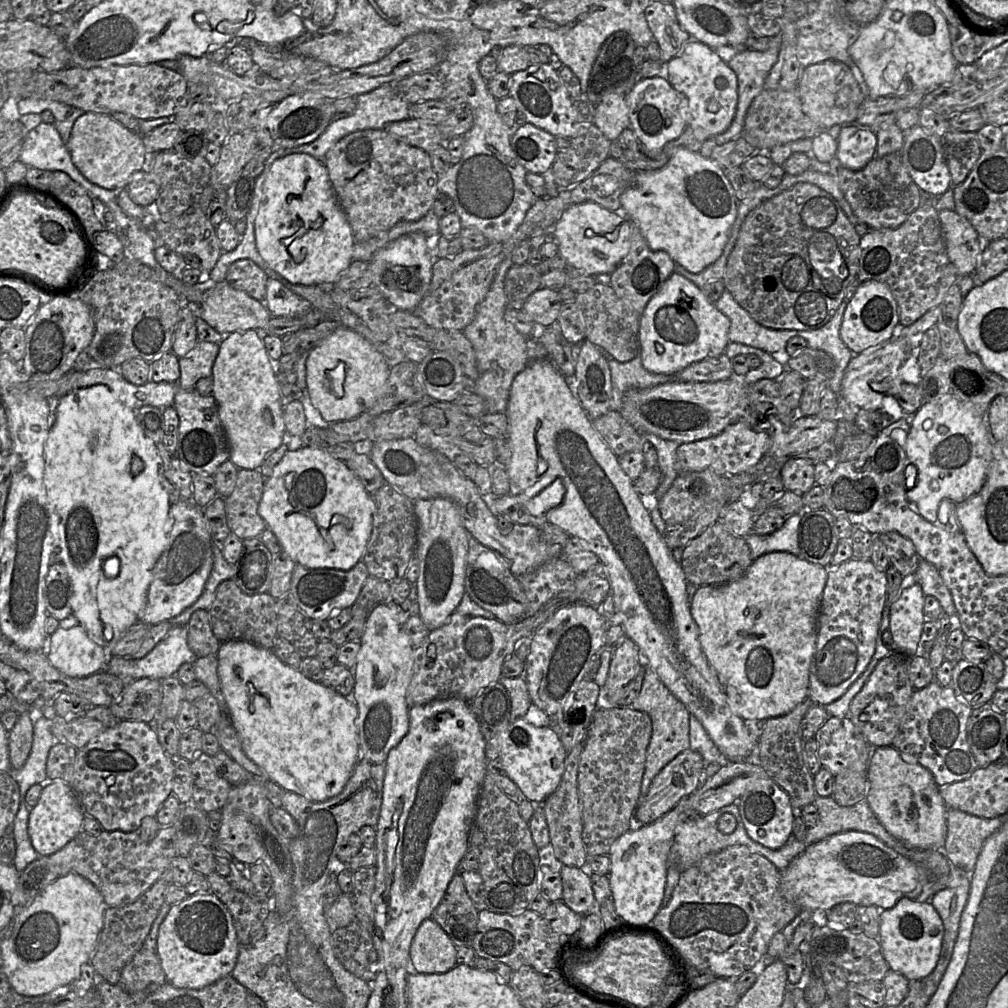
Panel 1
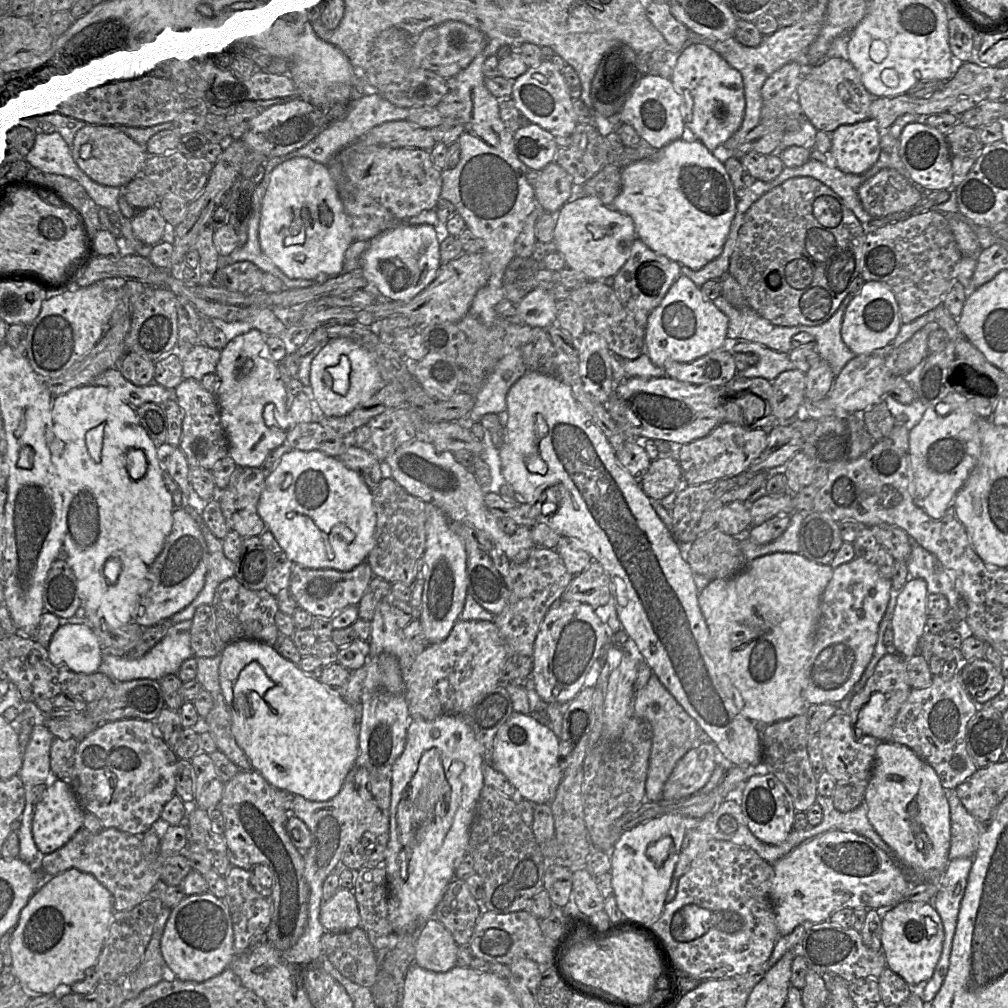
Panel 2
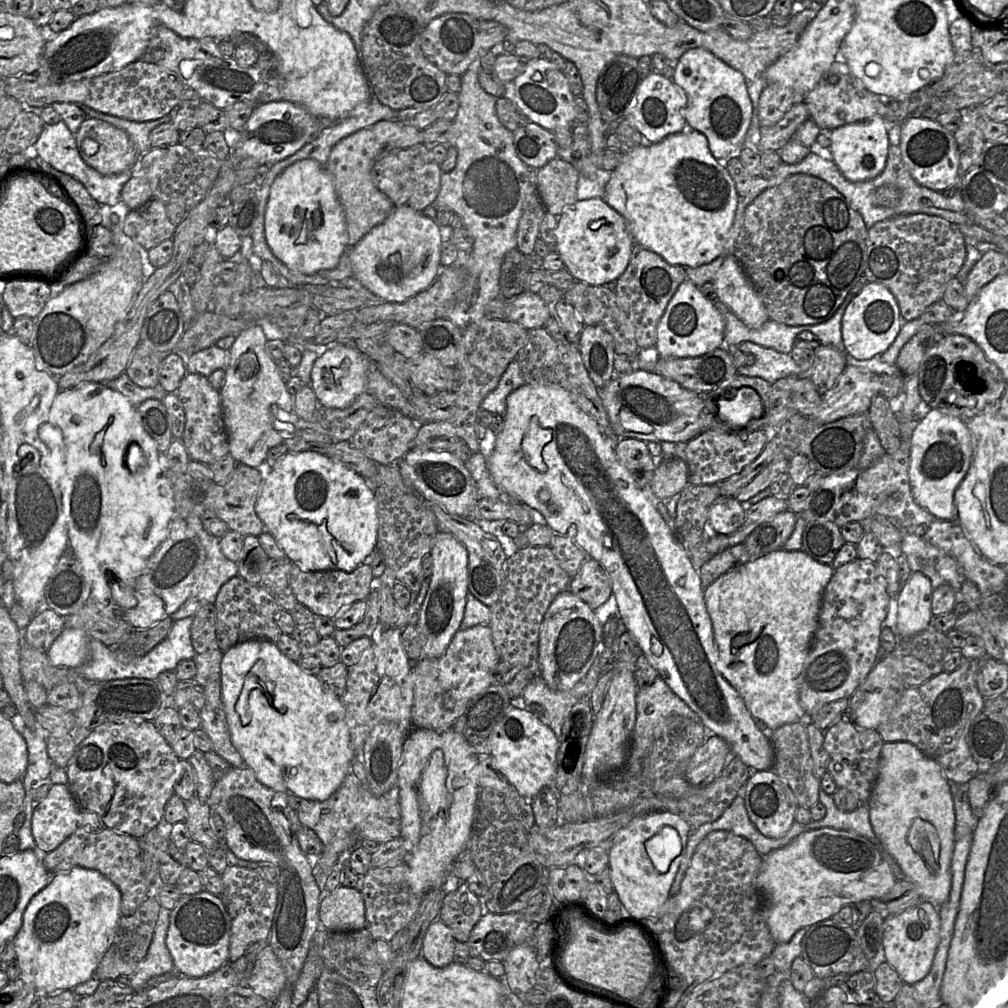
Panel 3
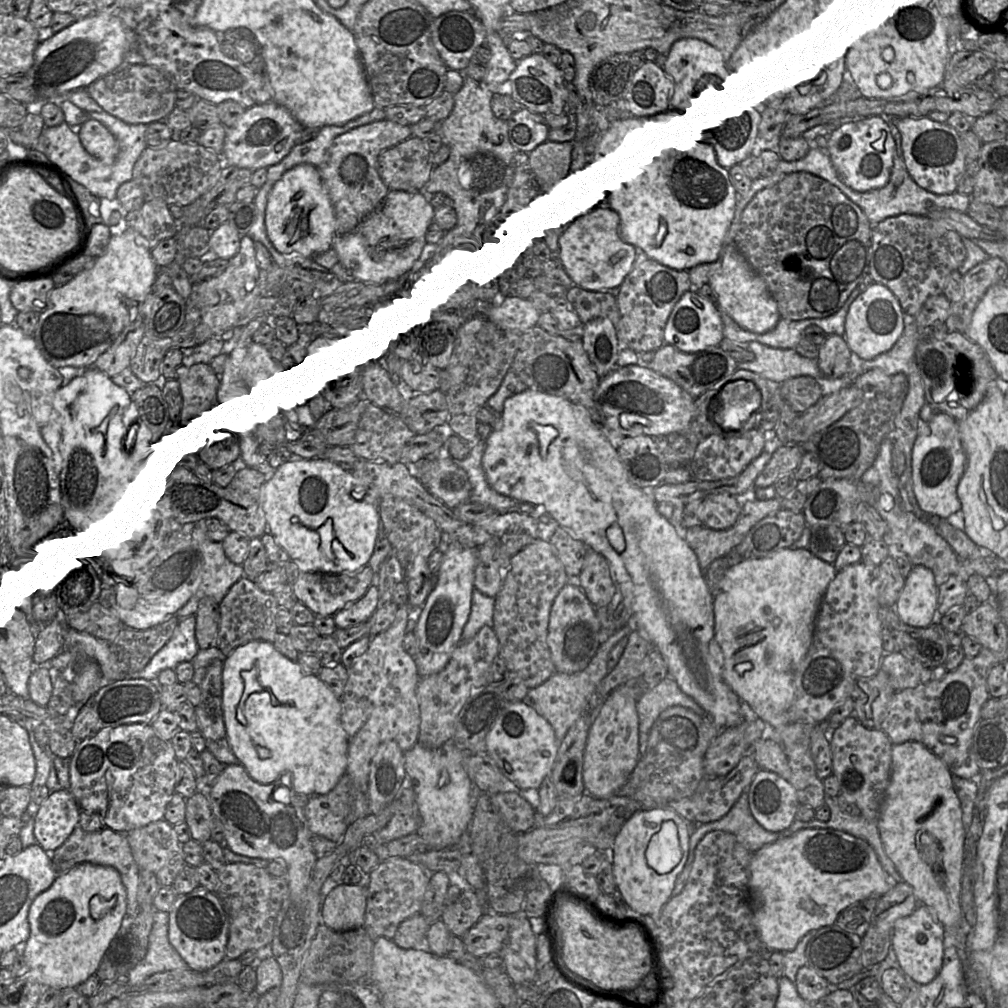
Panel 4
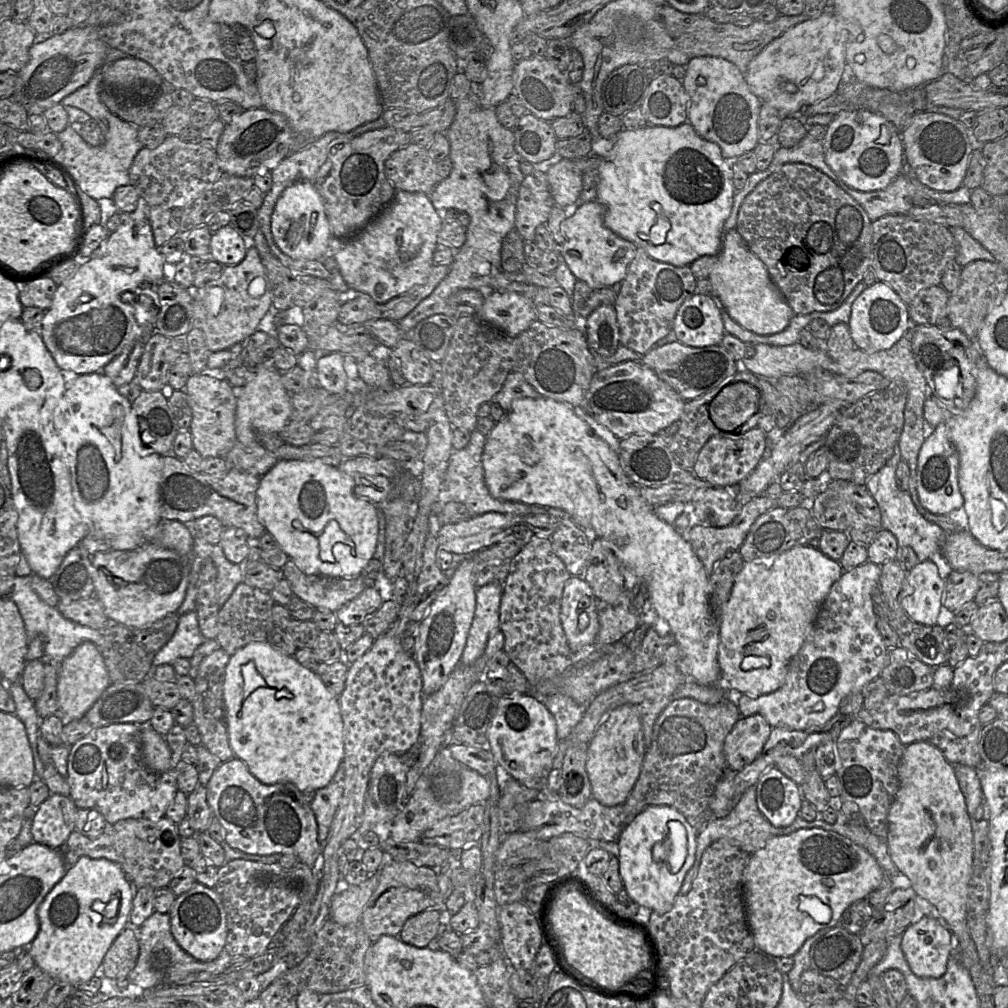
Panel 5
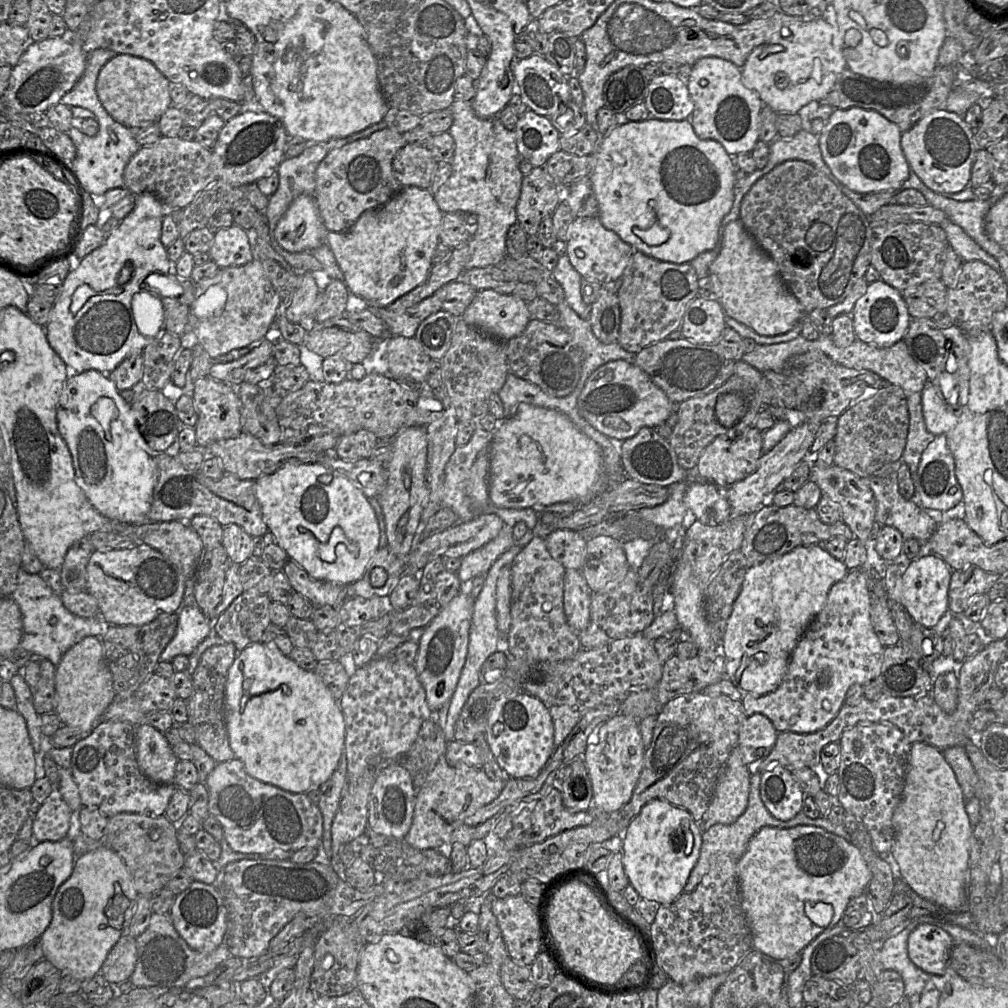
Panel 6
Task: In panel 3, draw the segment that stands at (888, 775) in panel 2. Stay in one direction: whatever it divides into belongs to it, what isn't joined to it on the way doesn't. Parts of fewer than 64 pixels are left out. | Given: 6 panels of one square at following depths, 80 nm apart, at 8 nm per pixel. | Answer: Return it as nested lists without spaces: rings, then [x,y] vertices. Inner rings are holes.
[[[884,742],[877,780],[866,804],[871,826],[885,849],[895,859],[903,874],[918,888],[924,901],[937,907],[949,898],[952,875],[951,860],[955,847],[955,810],[950,783],[942,767],[910,742]]]

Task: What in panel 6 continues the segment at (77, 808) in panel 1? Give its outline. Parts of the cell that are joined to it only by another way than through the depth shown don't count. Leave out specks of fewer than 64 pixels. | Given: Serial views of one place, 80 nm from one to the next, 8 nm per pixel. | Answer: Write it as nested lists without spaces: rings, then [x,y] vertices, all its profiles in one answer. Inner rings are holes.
[[[53,791],[35,815],[33,836],[36,842],[56,842],[67,837],[72,813],[68,804]]]

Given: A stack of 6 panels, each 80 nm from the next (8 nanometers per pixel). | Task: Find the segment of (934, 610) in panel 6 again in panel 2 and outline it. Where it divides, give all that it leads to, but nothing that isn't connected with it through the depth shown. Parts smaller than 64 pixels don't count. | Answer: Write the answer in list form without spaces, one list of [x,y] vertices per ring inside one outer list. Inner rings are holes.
[[[909,578],[897,597],[897,602],[891,619],[891,629],[894,636],[893,643],[895,652],[906,659],[919,654],[919,641],[926,632],[926,623],[928,619],[927,598],[927,583],[920,578]]]

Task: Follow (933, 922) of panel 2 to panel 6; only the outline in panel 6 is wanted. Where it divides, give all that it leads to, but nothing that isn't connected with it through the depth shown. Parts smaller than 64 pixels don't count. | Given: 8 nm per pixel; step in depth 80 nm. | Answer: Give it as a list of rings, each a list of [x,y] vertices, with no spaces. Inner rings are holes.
[[[923,923],[910,933],[907,945],[909,958],[917,967],[929,974],[943,975],[954,940],[943,928]]]

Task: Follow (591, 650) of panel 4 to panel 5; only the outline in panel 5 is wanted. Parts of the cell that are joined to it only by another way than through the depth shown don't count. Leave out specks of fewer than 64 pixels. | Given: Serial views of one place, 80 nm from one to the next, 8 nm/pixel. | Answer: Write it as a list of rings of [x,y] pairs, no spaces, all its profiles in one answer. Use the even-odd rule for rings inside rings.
[[[570,576],[564,585],[560,619],[568,645],[575,654],[595,645],[599,632],[596,598],[582,576]]]

